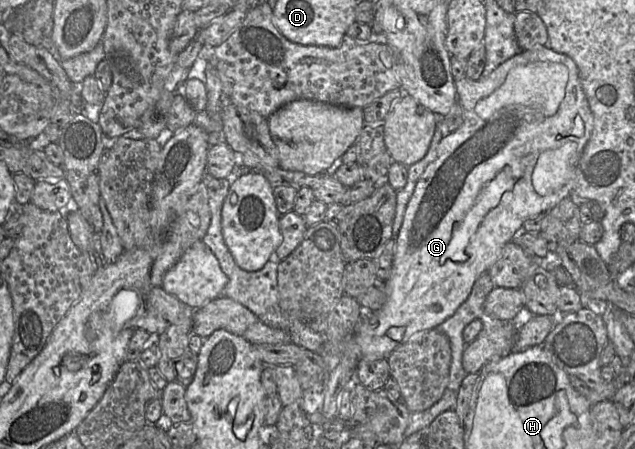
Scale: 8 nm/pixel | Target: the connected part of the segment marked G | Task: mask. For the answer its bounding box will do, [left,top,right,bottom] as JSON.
[320,46,594,376]

